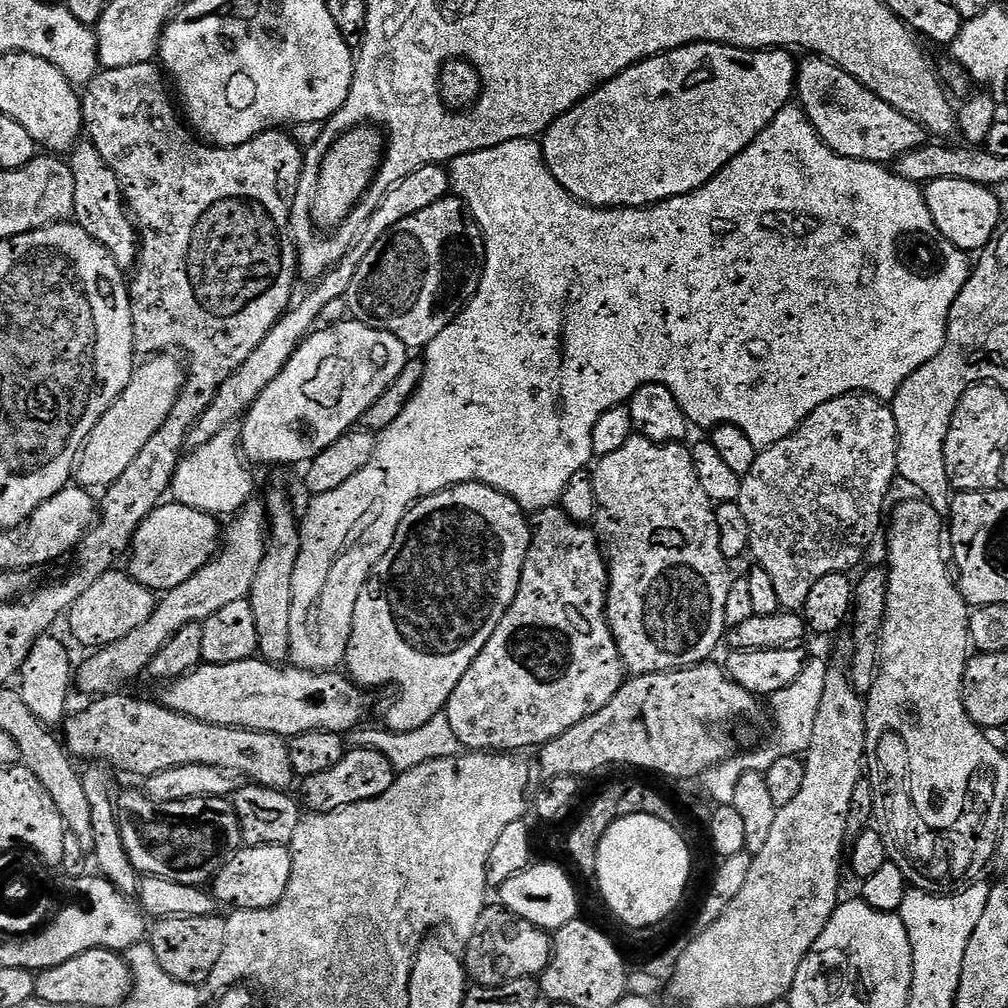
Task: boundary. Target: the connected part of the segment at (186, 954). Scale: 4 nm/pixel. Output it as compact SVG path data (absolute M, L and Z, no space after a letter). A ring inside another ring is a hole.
M220 914L202 918L169 916L166 920L155 921L150 928L150 943L158 958L158 966L162 966L162 970L166 970L166 974L170 974L170 978L183 984L207 985L210 974L214 974L214 966L218 966L218 958L222 958L222 949L226 947L227 925L227 919Z

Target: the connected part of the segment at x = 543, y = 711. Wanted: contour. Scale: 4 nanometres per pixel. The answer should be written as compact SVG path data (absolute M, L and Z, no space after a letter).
M559 506L544 508L535 513L531 526L530 550L526 554L526 562L520 585L514 594L514 602L506 610L502 622L498 622L494 634L490 634L490 642L486 642L478 658L470 662L470 670L462 674L462 682L454 686L454 694L450 694L448 699L446 714L450 718L450 726L454 729L454 734L458 734L458 742L468 750L483 750L489 754L516 754L521 751L519 748L539 749L549 744L554 738L566 734L570 726L578 726L578 722L598 714L598 710L605 708L614 698L614 694L618 694L618 690L626 679L624 660L620 656L616 639L608 625L608 561L601 537L589 525L571 520Z

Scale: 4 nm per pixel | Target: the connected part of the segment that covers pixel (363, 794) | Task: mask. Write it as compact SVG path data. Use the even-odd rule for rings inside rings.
M353 748L345 751L338 766L325 770L322 774L303 777L302 804L312 814L342 810L342 806L354 806L354 802L366 802L370 798L378 798L378 794L386 794L386 790L394 786L397 775L396 768L390 758L386 758L386 754L378 754L378 750Z

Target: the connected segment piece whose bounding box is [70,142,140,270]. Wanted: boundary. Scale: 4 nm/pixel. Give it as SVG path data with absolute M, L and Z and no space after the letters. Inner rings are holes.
M91 142L77 143L70 153L70 163L74 174L75 223L108 251L120 269L135 269L140 258L140 234L128 205L124 203L124 195L114 170L106 166L106 158L98 154Z

